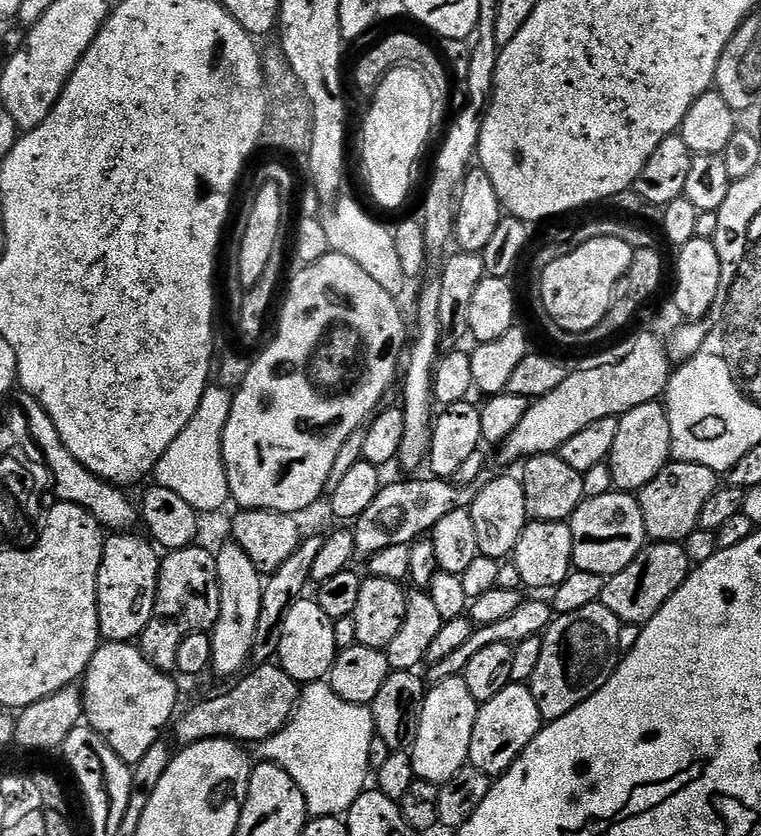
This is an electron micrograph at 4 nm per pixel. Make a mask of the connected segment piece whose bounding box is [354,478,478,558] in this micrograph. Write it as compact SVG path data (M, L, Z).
M408 478L405 484L385 483L378 498L370 502L368 509L362 510L362 514L354 521L357 557L367 558L378 554L378 550L386 550L386 546L411 545L427 537L438 526L438 522L446 518L446 514L454 514L454 510L471 509L478 491L476 484L461 486L448 478L416 479L420 478Z

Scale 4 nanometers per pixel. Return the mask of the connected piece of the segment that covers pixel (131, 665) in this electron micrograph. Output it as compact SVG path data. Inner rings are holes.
M104 642L96 649L94 658L88 664L88 670L82 677L82 691L84 694L84 720L87 727L99 739L105 740L116 751L118 758L122 758L130 766L150 750L161 739L160 731L171 725L176 708L176 684L167 672L161 672L149 662L139 647L132 642Z

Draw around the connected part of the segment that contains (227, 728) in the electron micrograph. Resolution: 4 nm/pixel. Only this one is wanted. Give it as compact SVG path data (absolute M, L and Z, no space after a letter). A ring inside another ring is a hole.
M269 662L253 669L252 673L249 671L241 675L229 692L212 696L209 700L186 709L184 713L181 711L174 724L177 745L187 746L201 744L204 740L227 738L245 745L259 746L282 731L288 725L288 719L300 700L301 685L294 678L290 678L290 674L286 674L286 670L279 663Z

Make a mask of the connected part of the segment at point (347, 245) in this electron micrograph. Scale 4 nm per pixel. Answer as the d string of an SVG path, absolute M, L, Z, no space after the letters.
M347 194L341 195L335 204L336 209L333 210L332 217L327 218L325 223L331 251L358 262L358 266L362 266L362 270L366 270L366 274L370 274L370 278L374 278L374 282L378 282L378 286L386 290L386 294L403 297L406 277L402 262L398 259L398 246L393 229L379 224L358 201L351 200Z

